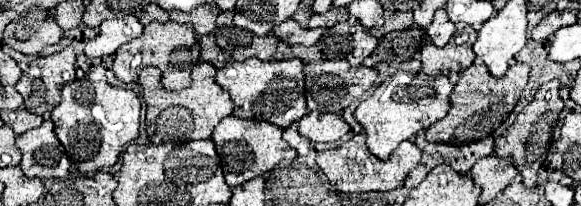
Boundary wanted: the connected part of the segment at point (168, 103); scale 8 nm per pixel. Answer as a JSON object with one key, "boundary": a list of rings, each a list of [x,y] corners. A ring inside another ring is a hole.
{"boundary":[[[200,60],[198,64],[194,64],[192,84],[182,90],[166,90],[160,82],[160,72],[162,70],[158,70],[156,66],[146,66],[138,78],[142,96],[146,100],[146,132],[154,144],[210,138],[216,124],[232,114],[234,104],[230,100],[230,94],[216,84],[216,68],[210,62]]]}

